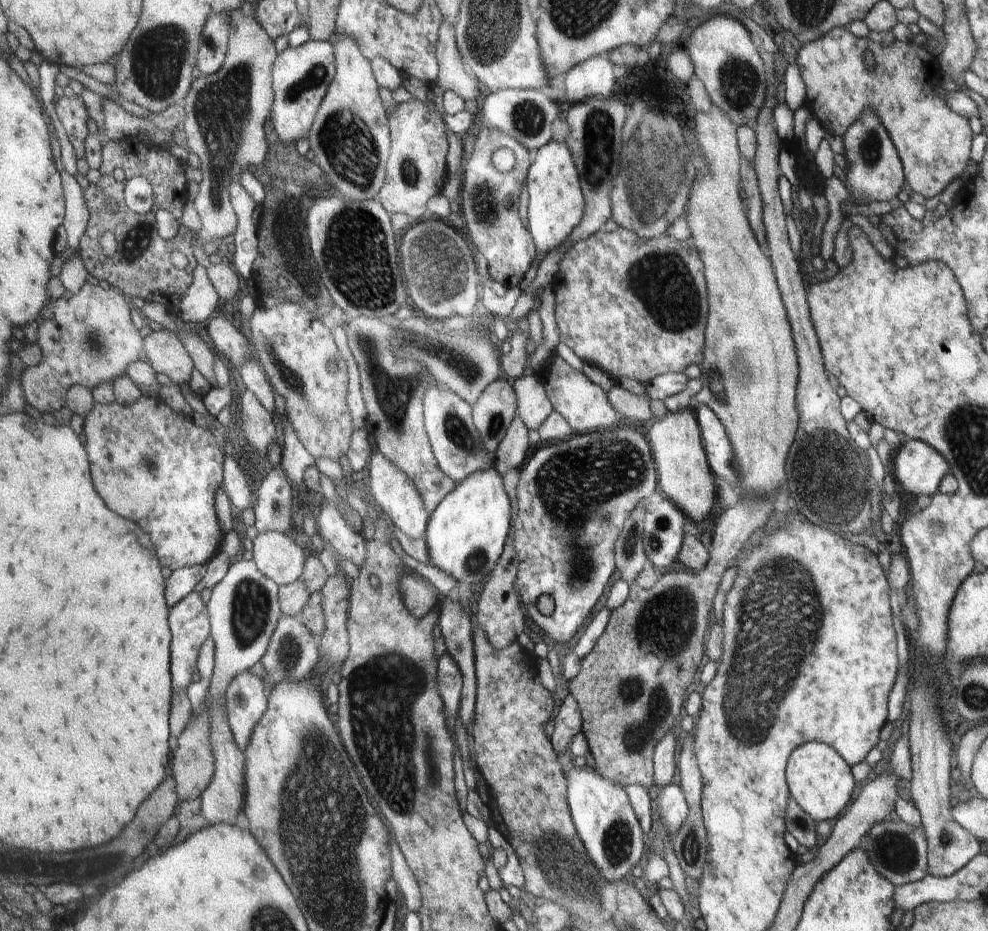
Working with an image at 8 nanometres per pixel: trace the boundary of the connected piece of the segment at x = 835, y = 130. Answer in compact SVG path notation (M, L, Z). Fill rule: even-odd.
M834 27L818 40L802 43L797 52L802 80L805 82L806 105L814 112L826 133L844 136L847 128L857 121L864 109L872 109L882 122L896 147L903 164L905 180L912 191L926 198L941 194L956 178L960 177L970 158L972 129L969 119L954 112L945 101L947 91L940 85L945 72L936 56L930 54L914 42L902 42L896 39L890 46L882 46L872 41L854 36L846 27ZM866 54L872 54L874 68L866 66Z

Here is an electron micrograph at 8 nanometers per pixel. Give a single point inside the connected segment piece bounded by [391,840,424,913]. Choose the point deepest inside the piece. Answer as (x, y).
(402, 873)

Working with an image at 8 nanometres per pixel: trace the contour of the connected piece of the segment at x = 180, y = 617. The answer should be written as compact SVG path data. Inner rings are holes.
M200 590L194 591L176 606L171 607L170 620L173 628L173 685L175 691L188 690L195 681L193 672L197 669L200 650L204 642L213 634L213 621L210 618L209 605L204 602Z

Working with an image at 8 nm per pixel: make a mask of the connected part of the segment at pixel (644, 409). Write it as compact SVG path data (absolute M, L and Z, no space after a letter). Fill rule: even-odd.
M617 383L609 391L610 402L621 412L622 416L631 418L632 421L648 422L654 412L652 412L652 398L650 395L636 395L630 390L626 390L624 386L620 386Z

